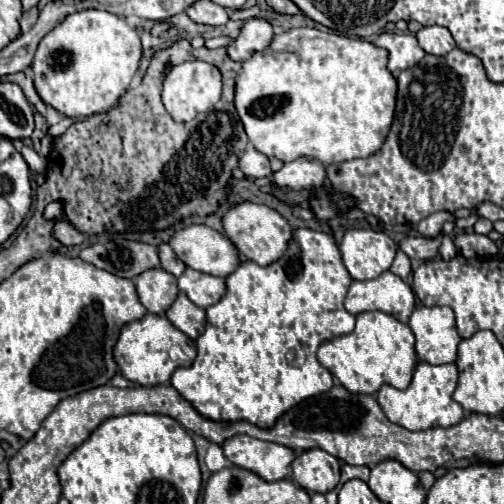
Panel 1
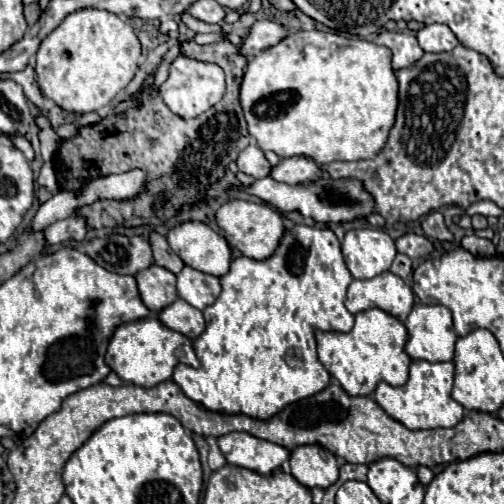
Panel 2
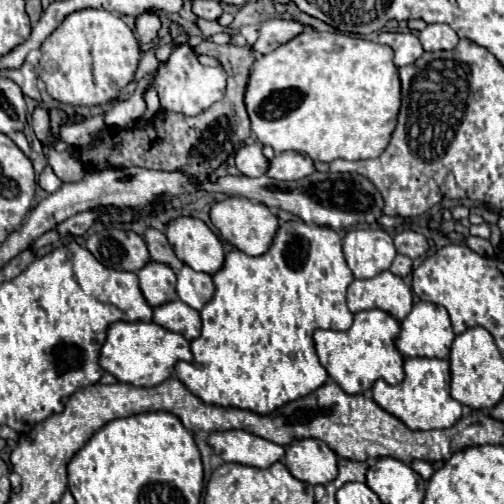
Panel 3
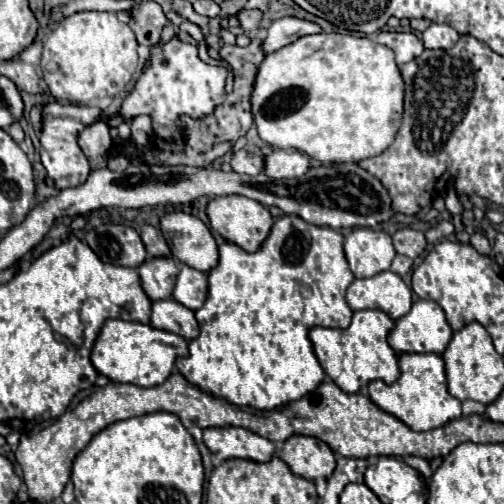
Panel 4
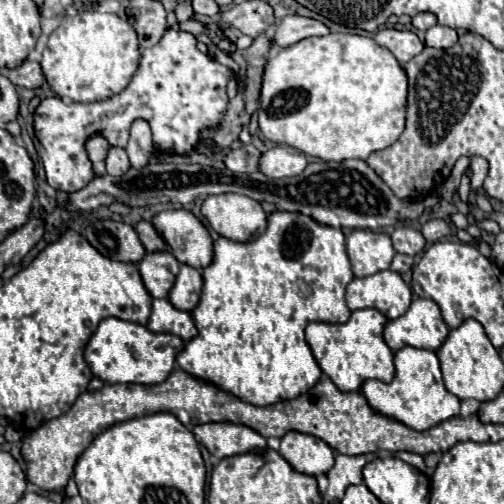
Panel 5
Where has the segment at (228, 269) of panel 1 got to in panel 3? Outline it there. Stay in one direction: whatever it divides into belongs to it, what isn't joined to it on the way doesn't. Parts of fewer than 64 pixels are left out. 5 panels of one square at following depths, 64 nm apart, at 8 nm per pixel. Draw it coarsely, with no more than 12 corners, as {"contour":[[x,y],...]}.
{"contour":[[198,218],[168,224],[174,254],[190,268],[216,274],[222,240]]}

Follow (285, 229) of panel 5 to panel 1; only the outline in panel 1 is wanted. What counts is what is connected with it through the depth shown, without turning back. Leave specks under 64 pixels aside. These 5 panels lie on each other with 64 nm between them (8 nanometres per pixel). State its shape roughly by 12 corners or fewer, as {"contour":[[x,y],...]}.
{"contour":[[296,230],[206,308],[170,386],[208,420],[272,428],[334,386],[354,330],[334,238]]}

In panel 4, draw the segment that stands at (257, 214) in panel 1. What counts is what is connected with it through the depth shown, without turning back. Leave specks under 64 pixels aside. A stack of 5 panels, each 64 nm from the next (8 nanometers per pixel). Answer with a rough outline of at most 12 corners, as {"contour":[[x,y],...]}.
{"contour":[[236,194],[210,200],[210,226],[246,252],[274,226],[266,206]]}

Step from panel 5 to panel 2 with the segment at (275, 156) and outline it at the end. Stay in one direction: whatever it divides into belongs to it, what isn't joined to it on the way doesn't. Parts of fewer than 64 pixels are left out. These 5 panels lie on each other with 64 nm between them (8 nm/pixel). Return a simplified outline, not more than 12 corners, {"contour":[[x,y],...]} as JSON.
{"contour":[[312,158],[280,160],[270,176],[284,184],[318,180],[322,170]]}

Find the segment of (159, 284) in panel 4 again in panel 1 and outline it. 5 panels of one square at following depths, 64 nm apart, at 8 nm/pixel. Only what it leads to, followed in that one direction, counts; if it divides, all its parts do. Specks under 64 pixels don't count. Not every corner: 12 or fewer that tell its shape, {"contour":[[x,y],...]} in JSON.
{"contour":[[162,268],[134,280],[146,310],[160,316],[180,292]]}

